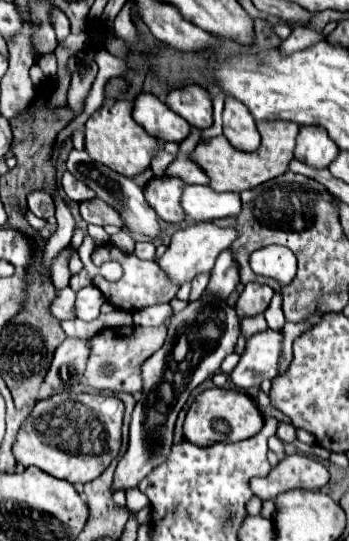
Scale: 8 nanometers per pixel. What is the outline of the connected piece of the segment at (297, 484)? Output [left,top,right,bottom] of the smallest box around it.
[249,454,329,500]

